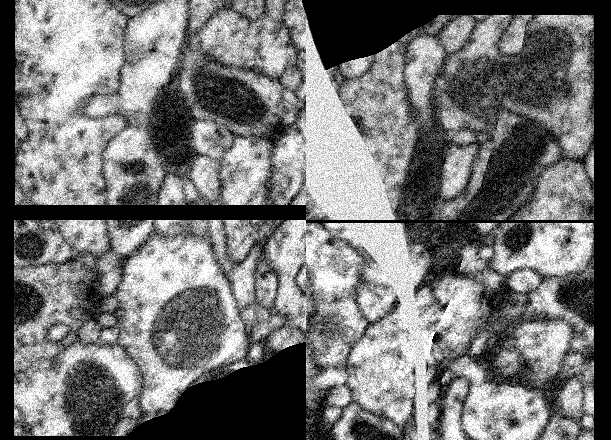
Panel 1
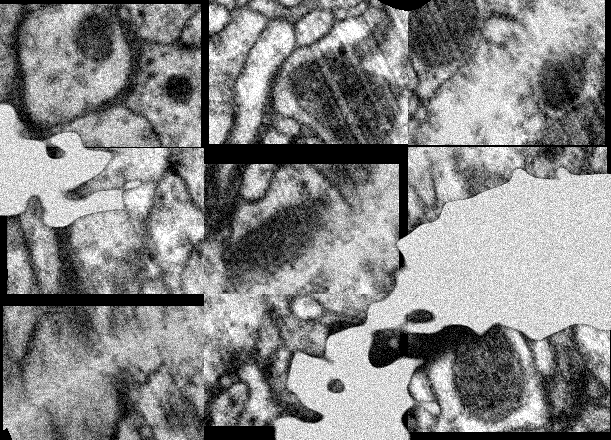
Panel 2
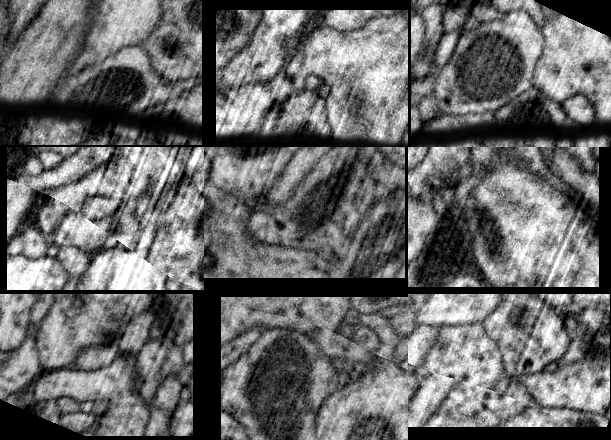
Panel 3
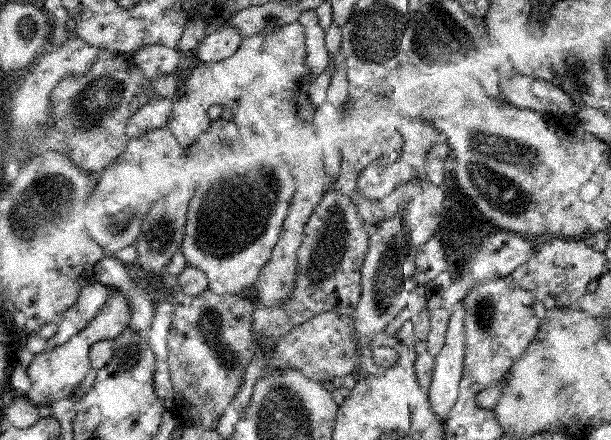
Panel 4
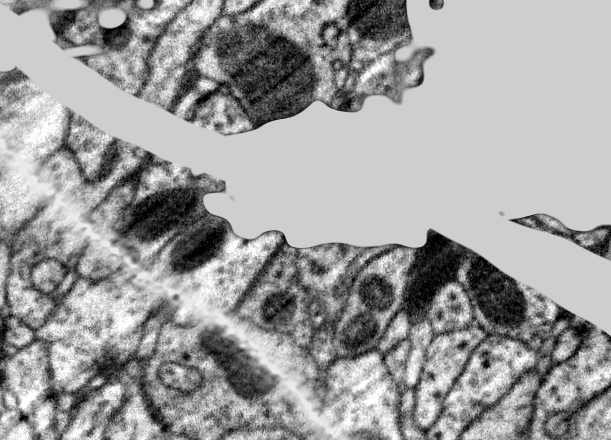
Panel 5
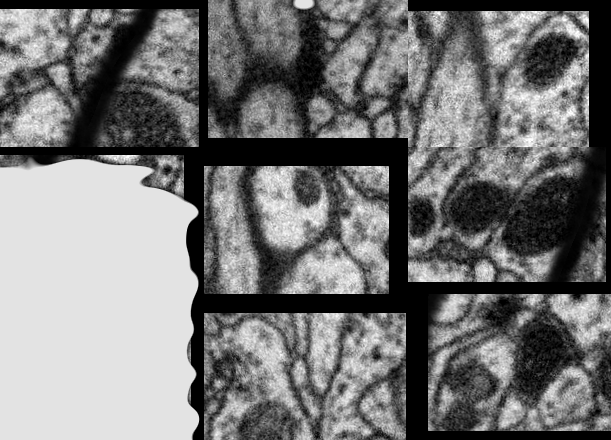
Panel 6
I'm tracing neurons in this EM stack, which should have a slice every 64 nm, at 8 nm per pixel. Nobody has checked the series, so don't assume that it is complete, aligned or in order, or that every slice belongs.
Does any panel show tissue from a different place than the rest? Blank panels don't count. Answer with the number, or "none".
none

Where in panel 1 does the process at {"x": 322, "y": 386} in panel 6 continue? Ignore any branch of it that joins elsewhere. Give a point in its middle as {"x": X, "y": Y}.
{"x": 244, "y": 176}

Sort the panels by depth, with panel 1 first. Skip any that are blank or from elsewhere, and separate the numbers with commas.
1, 2, 5, 6, 3, 4

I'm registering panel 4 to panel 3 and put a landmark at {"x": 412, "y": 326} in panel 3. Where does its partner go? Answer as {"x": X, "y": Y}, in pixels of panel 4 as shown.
{"x": 450, "y": 306}

